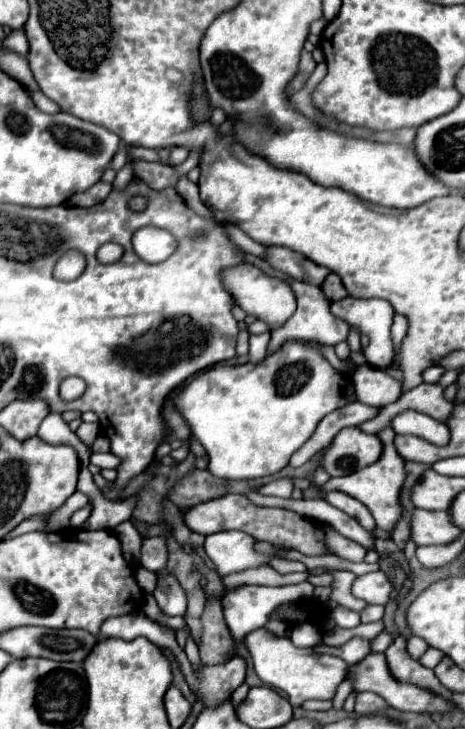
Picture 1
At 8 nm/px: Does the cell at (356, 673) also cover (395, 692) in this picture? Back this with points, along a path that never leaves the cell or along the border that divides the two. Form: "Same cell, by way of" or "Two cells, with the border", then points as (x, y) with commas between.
Same cell, by way of (376, 675)

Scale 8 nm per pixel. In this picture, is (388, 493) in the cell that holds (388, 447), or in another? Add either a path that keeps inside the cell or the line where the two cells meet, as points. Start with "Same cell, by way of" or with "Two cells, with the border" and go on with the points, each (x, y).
Same cell, by way of (398, 473)

